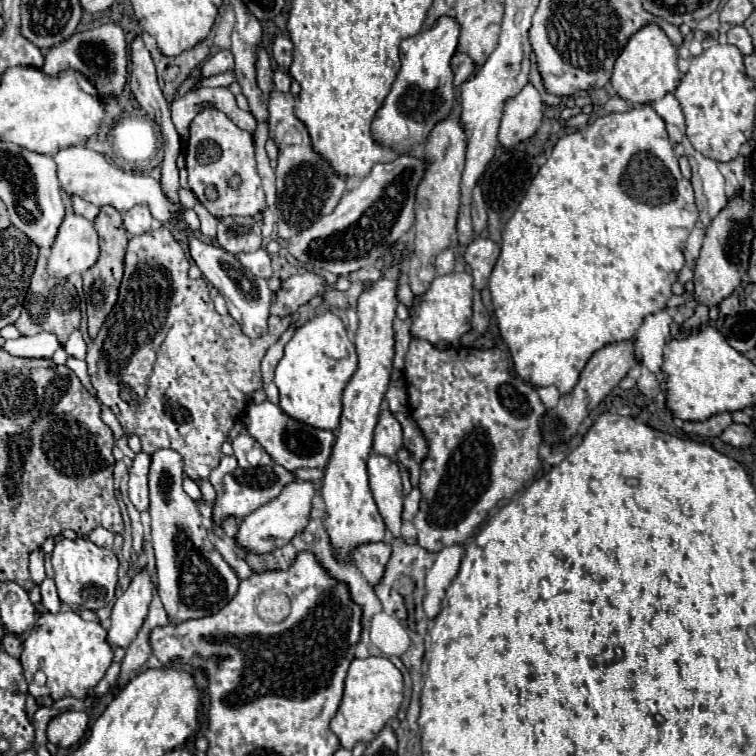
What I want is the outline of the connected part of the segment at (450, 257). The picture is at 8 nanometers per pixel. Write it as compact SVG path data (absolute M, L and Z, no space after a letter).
M446 249L436 257L436 273L446 275L450 271L454 271L454 253L450 249Z

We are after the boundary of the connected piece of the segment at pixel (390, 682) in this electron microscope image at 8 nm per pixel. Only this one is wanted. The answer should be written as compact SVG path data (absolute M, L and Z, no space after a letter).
M366 657L354 659L344 685L344 697L338 713L330 721L330 729L340 739L340 745L352 749L358 741L370 743L380 729L398 713L402 703L402 673L386 657Z

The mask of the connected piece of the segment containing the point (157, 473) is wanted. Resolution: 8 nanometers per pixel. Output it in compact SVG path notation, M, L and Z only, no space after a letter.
M158 449L150 463L152 547L158 571L158 595L170 623L182 623L220 611L238 591L240 579L208 539L196 503L182 489L182 457L172 449Z

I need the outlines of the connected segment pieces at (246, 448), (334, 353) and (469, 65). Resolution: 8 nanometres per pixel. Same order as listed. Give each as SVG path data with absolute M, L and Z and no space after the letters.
M240 433L236 439L232 439L234 455L236 455L240 467L244 467L244 469L250 467L250 463L248 463L248 453L254 449L254 445L256 445L256 441L250 439L250 435L246 435L246 433Z
M322 313L296 329L276 367L274 383L280 389L280 407L286 415L310 427L336 431L342 415L342 391L358 367L354 343L334 313Z
M456 53L452 57L452 69L454 69L454 85L460 87L474 73L476 65L466 53Z

